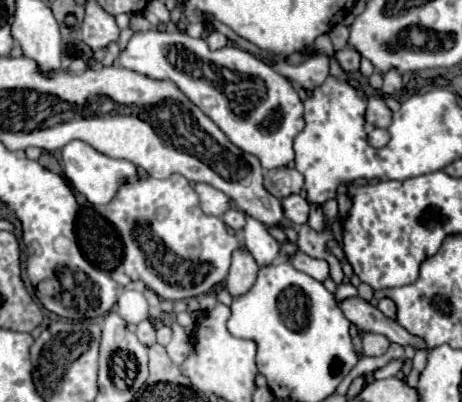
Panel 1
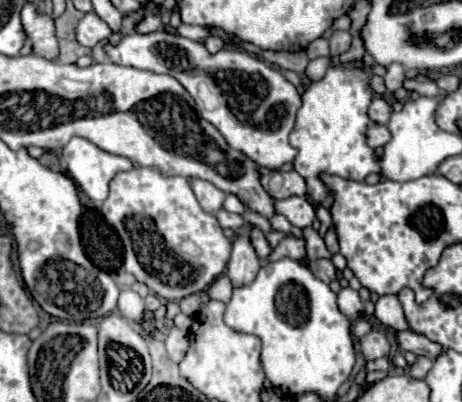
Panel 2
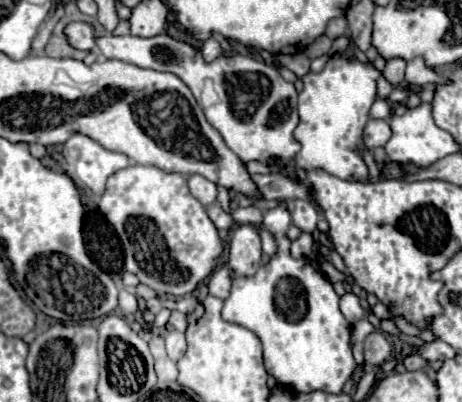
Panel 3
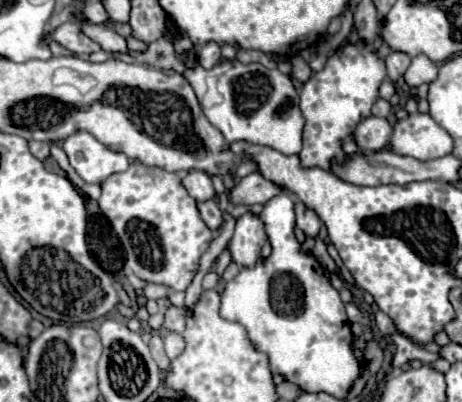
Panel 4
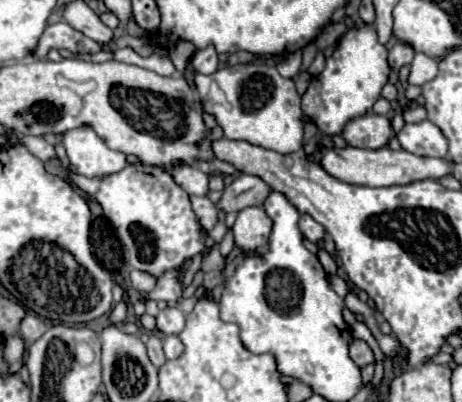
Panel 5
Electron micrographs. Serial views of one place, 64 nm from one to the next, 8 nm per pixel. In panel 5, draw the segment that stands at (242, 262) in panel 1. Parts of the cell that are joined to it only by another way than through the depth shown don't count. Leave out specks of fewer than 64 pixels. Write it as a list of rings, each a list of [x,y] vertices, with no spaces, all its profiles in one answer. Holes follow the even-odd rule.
[[[248,206],[238,212],[236,224],[232,228],[236,246],[244,250],[256,250],[268,242],[272,230],[272,220],[268,218],[264,206]]]

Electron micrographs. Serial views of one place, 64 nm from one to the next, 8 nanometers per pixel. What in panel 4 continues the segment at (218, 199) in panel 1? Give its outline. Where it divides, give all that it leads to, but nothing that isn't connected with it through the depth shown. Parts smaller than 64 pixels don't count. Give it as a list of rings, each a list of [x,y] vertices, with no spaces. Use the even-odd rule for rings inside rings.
[[[190,170],[182,174],[182,186],[194,200],[210,200],[214,196],[214,186],[208,174],[202,170]]]

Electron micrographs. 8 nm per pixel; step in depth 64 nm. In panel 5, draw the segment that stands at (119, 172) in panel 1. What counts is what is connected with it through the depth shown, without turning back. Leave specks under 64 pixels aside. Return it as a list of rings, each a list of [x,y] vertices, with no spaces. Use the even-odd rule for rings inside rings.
[[[88,124],[64,132],[62,144],[70,164],[84,176],[106,176],[120,172],[126,166],[126,156],[110,150]]]

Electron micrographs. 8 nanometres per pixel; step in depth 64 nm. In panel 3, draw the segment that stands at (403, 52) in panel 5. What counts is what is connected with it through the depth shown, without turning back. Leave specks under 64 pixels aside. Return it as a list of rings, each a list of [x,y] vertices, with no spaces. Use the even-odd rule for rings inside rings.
[[[390,58],[390,60],[386,60],[386,68],[382,74],[392,86],[398,86],[404,80],[404,70],[406,70],[404,58]]]

